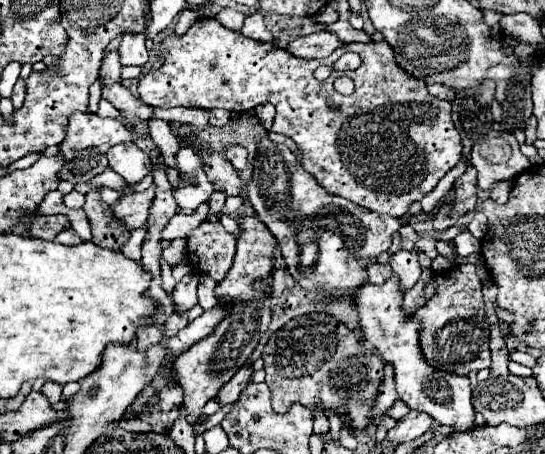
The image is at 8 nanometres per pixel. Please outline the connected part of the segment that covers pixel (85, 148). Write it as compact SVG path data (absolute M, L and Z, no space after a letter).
M73 113L69 117L69 127L67 135L63 139L61 155L65 157L65 165L59 171L59 179L71 181L73 185L77 183L87 183L101 175L107 169L107 151L113 145L129 145L133 143L131 131L119 121L119 119L103 119L97 113Z

